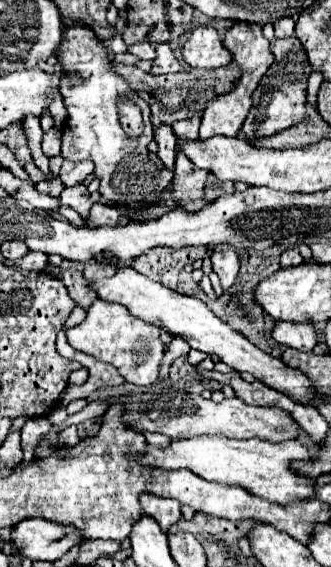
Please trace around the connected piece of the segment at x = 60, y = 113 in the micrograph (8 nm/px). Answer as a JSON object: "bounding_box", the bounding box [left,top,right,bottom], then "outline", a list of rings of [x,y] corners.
{"bounding_box":[49,94,67,128],"outline":[[[57,94],[57,96],[55,96],[55,100],[51,102],[49,112],[51,112],[53,120],[55,120],[55,126],[57,126],[57,128],[63,128],[63,126],[65,126],[65,118],[67,118],[67,110],[65,110],[63,100],[61,100],[61,96],[59,96],[59,94]]]}

